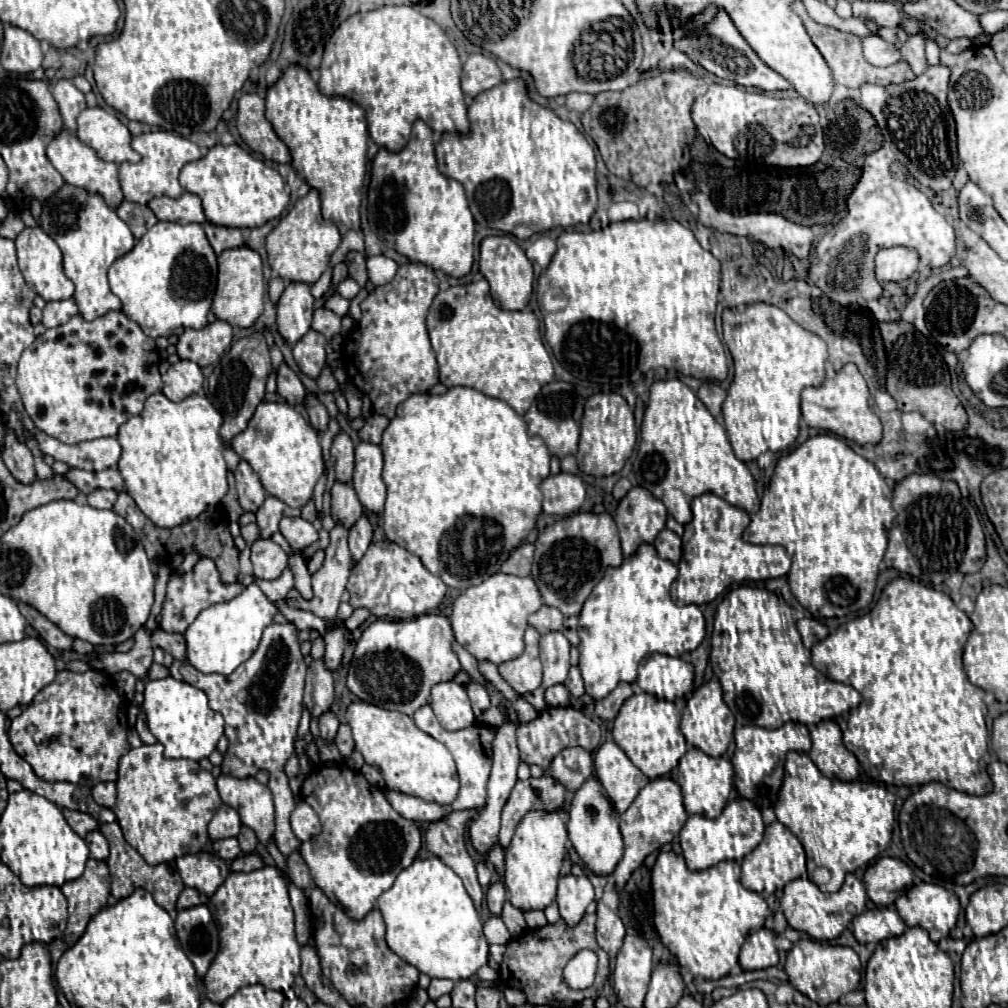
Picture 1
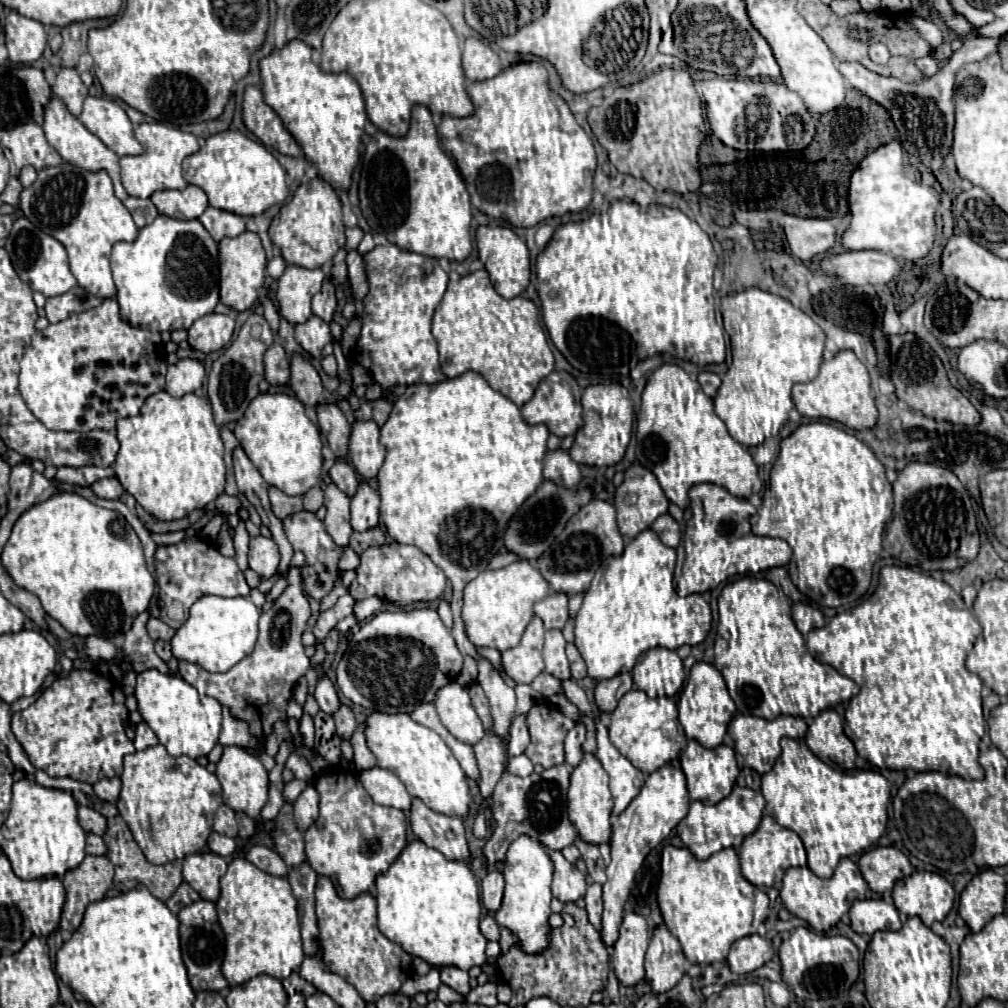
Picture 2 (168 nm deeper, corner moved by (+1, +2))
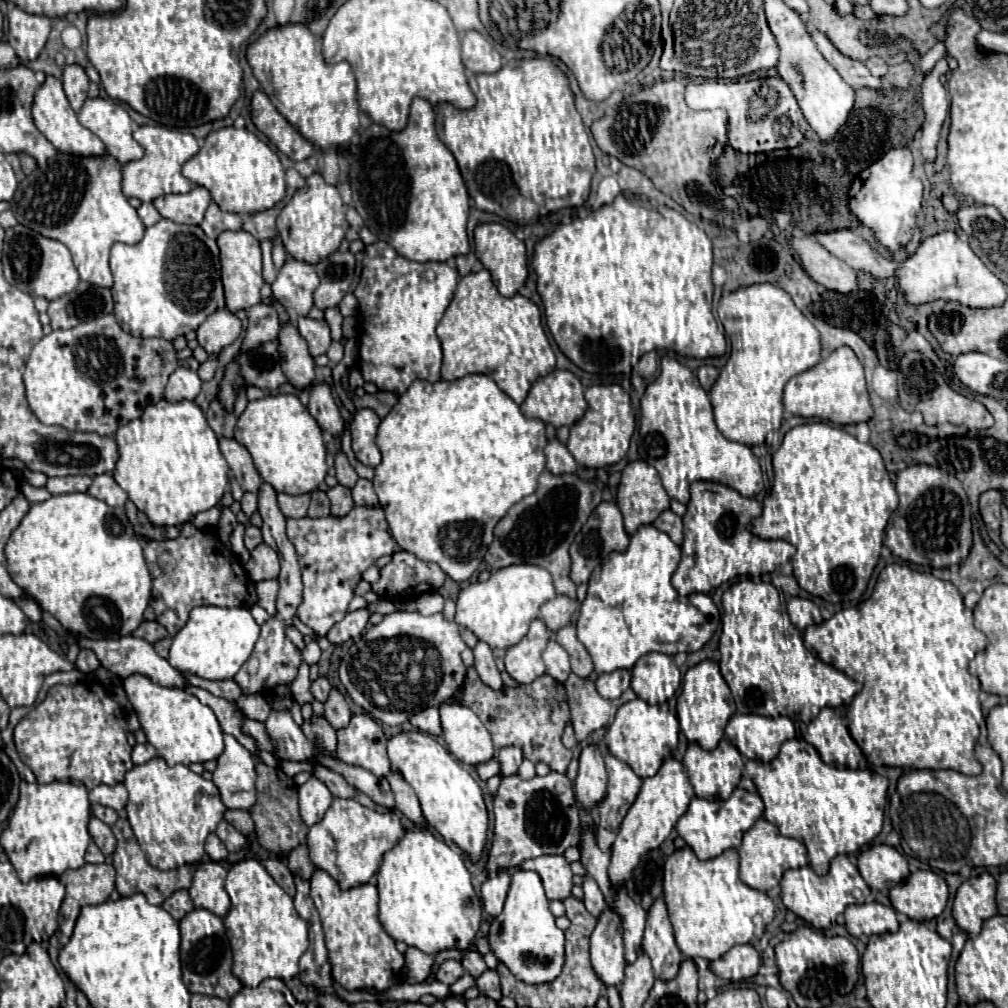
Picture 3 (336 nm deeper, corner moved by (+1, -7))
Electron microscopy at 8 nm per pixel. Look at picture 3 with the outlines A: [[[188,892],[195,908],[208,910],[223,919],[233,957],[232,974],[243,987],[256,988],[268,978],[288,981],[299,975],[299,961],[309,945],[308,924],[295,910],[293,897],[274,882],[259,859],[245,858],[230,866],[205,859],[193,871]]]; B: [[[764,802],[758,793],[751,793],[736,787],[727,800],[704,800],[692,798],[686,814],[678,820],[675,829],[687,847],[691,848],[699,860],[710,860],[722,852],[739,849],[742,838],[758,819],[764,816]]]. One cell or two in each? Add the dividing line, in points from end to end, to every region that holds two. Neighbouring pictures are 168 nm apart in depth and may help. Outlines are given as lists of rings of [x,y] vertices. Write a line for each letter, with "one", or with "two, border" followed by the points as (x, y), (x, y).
A: two, border (228, 866), (224, 889), (229, 897), (230, 905), (223, 918)
B: one

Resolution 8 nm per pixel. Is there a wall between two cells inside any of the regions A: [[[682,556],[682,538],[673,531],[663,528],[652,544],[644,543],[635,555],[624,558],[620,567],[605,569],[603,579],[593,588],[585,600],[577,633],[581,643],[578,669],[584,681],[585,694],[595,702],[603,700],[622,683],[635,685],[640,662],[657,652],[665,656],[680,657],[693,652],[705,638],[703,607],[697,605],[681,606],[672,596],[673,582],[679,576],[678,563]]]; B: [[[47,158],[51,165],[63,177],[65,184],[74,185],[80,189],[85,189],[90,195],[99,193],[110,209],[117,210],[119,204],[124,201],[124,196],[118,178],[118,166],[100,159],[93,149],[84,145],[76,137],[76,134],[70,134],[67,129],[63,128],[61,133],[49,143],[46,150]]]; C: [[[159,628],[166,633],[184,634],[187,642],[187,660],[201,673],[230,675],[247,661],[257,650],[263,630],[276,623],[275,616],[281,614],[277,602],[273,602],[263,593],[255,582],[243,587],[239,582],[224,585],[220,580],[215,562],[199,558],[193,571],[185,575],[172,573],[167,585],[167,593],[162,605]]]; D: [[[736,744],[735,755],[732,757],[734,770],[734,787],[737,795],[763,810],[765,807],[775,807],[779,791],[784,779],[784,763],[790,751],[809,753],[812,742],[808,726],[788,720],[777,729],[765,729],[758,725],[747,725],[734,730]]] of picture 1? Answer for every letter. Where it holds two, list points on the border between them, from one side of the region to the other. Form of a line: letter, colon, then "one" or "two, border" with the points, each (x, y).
A: two, border (651, 544), (662, 558), (670, 560), (677, 566)
B: one
C: two, border (244, 587), (232, 598), (205, 608), (186, 627), (184, 634)
D: one

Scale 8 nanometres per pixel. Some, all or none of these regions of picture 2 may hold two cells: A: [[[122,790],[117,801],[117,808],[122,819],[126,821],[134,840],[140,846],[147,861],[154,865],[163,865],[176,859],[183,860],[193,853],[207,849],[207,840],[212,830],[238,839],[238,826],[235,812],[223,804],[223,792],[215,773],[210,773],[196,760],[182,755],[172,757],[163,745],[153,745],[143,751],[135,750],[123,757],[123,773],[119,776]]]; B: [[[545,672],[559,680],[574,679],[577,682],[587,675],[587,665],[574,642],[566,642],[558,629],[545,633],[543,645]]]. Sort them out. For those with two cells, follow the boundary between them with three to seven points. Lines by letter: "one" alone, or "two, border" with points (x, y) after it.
A: two, border (222, 803), (215, 810), (212, 822), (213, 829)
B: two, border (567, 642), (564, 652), (568, 659), (571, 677)

